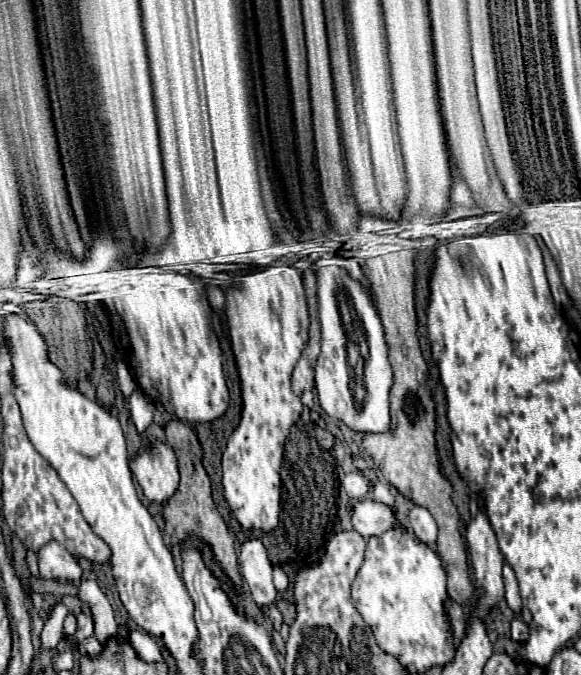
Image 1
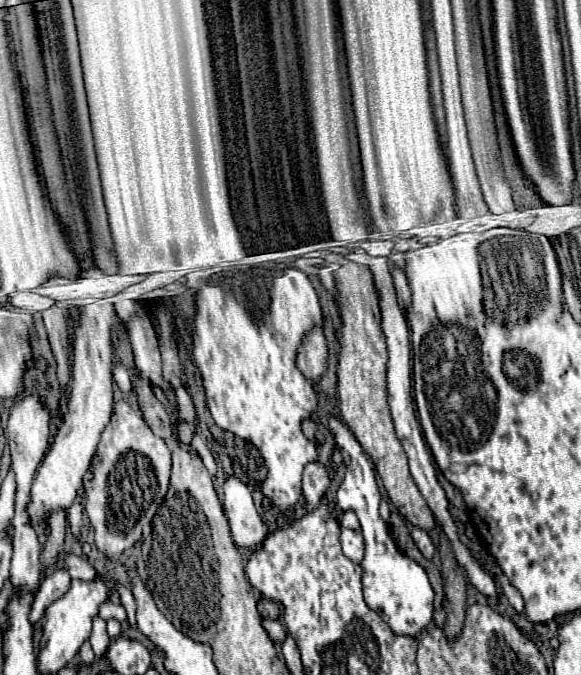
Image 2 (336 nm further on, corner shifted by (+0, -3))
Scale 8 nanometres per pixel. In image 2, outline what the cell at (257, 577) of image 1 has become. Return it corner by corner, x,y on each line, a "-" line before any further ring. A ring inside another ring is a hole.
228,477
224,483
224,513
230,521
230,533
236,547
252,549
262,543
266,535
266,523
254,505
252,491
236,477

